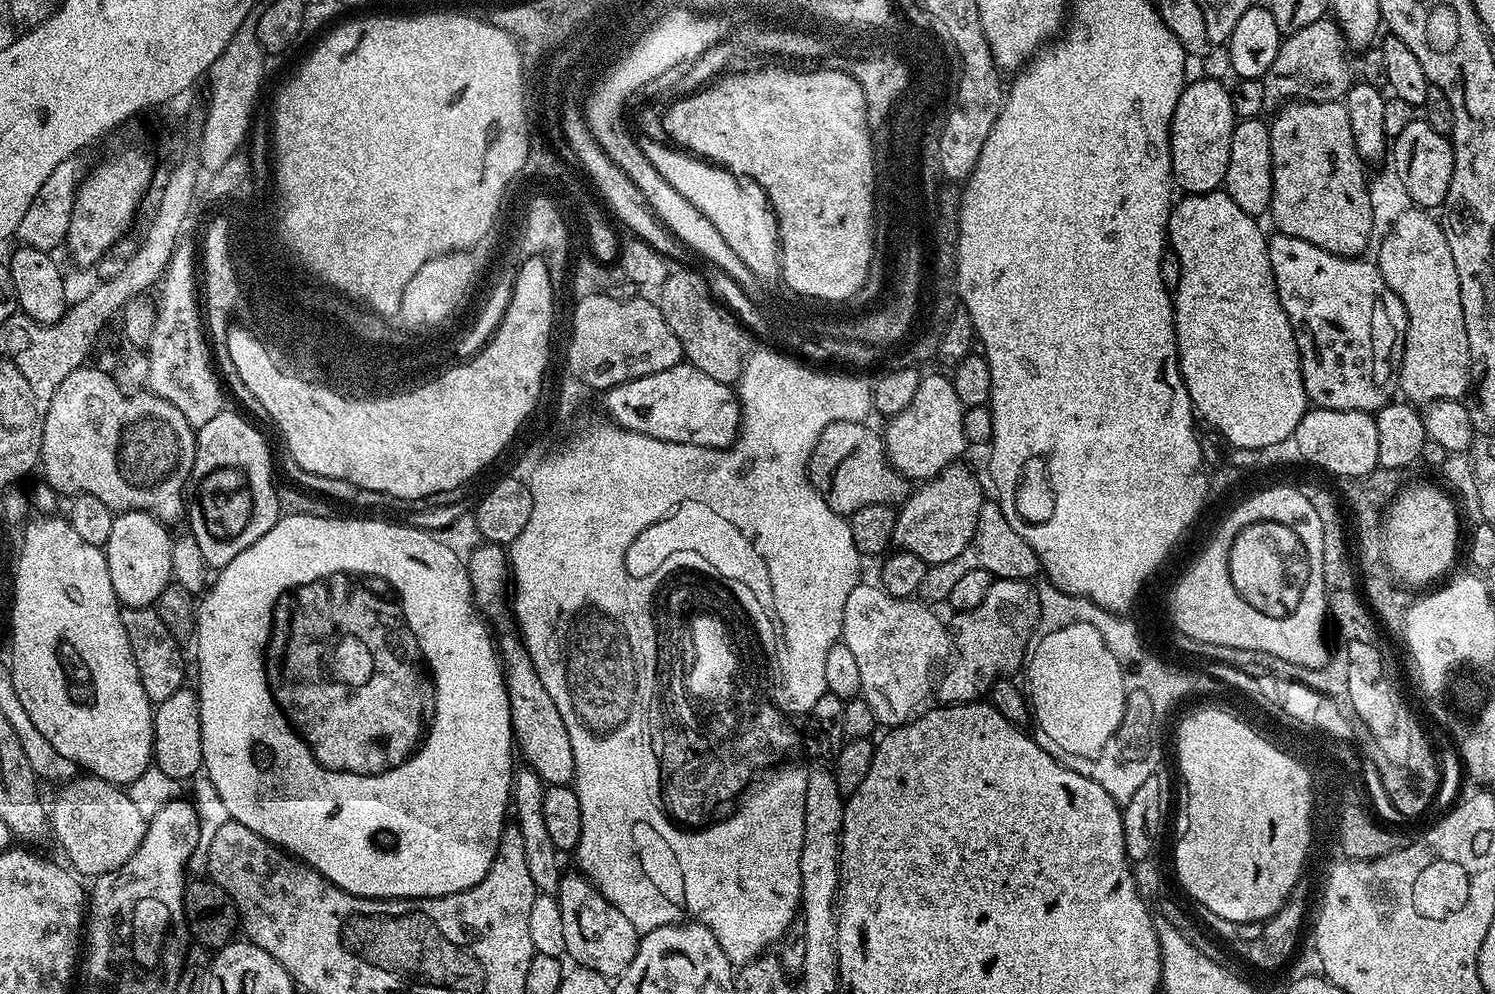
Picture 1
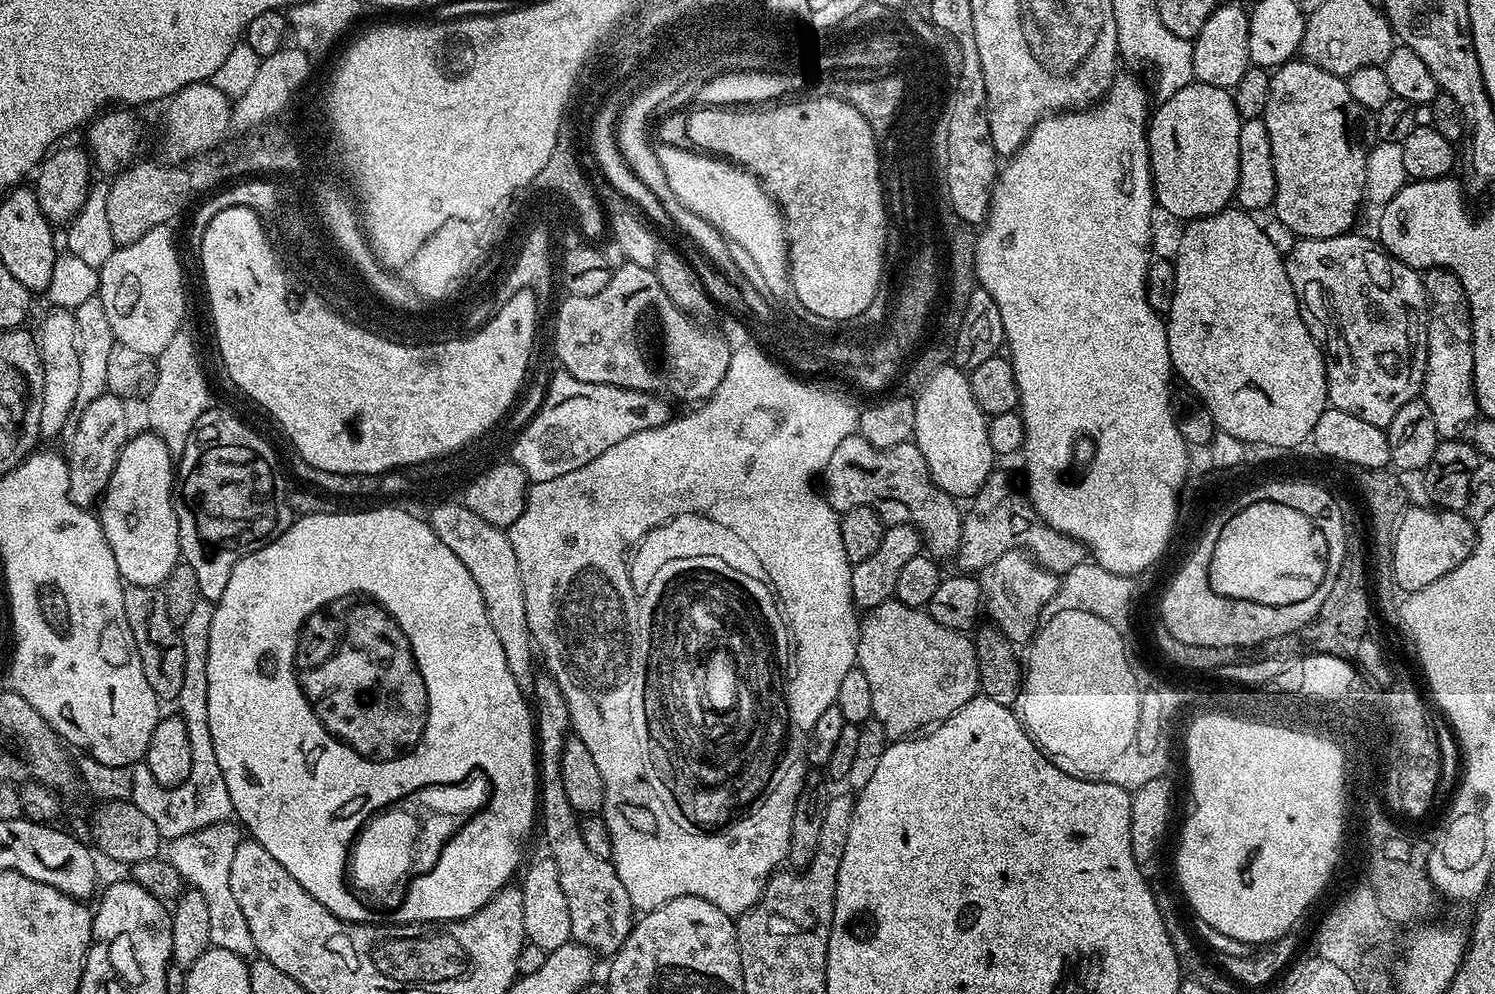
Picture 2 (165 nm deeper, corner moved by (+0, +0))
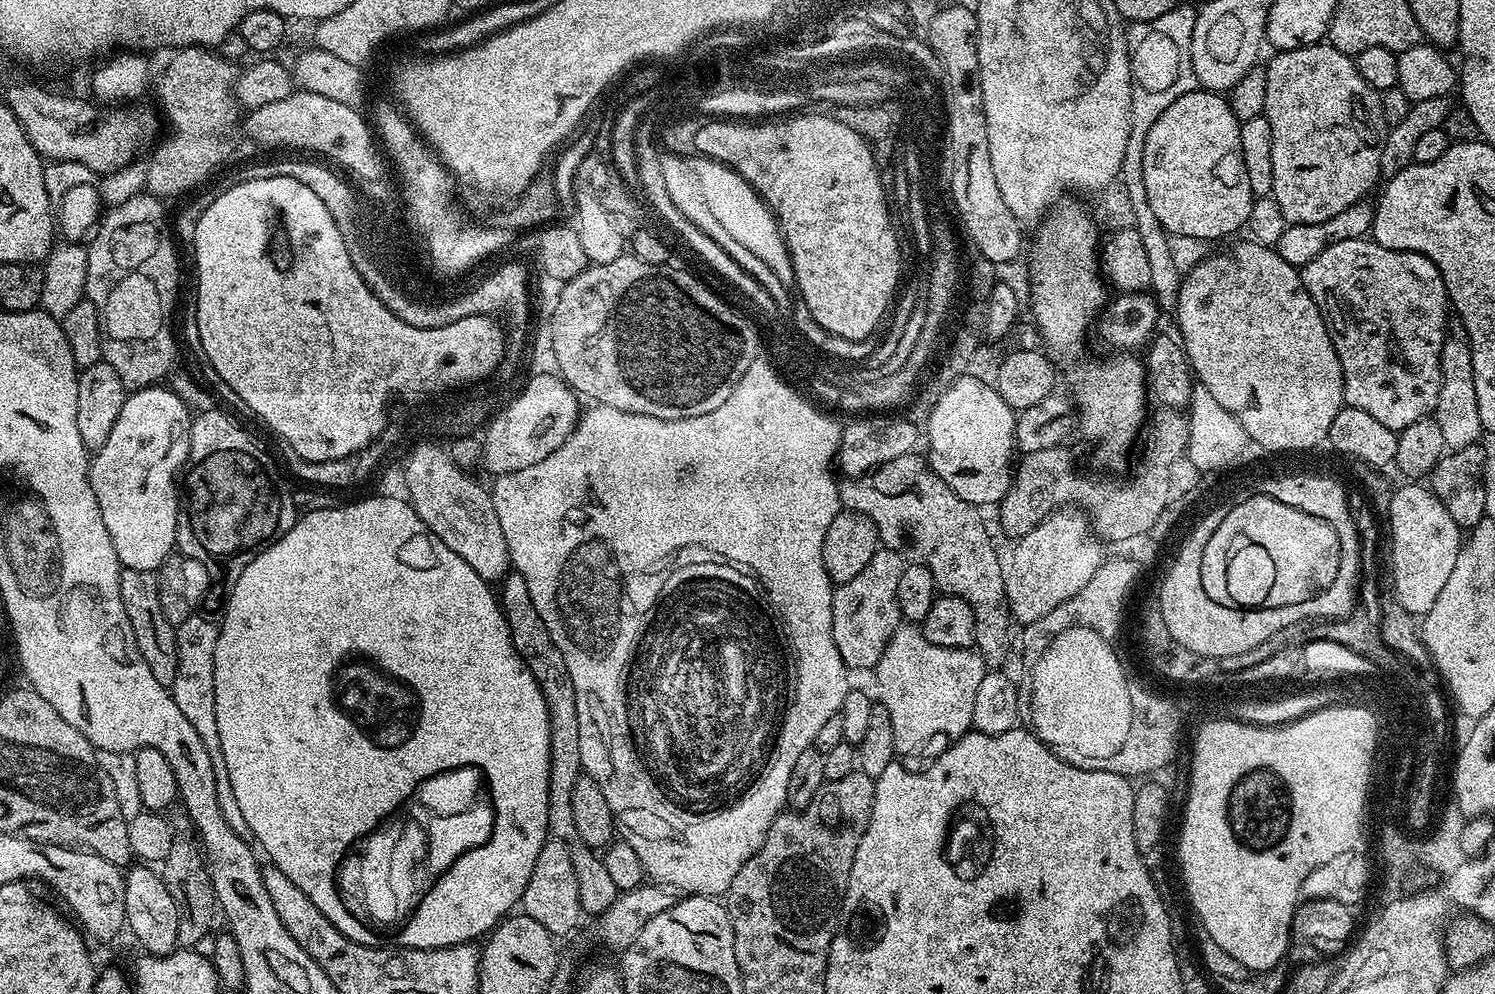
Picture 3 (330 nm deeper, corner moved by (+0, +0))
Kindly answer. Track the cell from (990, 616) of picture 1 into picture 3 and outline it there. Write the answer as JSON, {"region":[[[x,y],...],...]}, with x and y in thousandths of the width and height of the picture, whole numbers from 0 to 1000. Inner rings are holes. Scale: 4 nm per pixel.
{"region":[[[712,509],[706,512],[694,529],[692,529],[692,533],[689,533],[679,544],[680,552],[678,553],[677,560],[675,563],[674,560],[673,563],[672,589],[677,622],[680,629],[691,628],[694,626],[694,622],[700,622],[702,614],[718,602],[718,598],[721,598],[721,594],[724,594],[724,590],[726,590],[726,586],[729,586],[729,581],[733,577],[732,571],[735,566],[736,557],[732,544],[730,543],[731,530],[728,520],[726,516],[724,519],[720,511],[722,510]]]}

